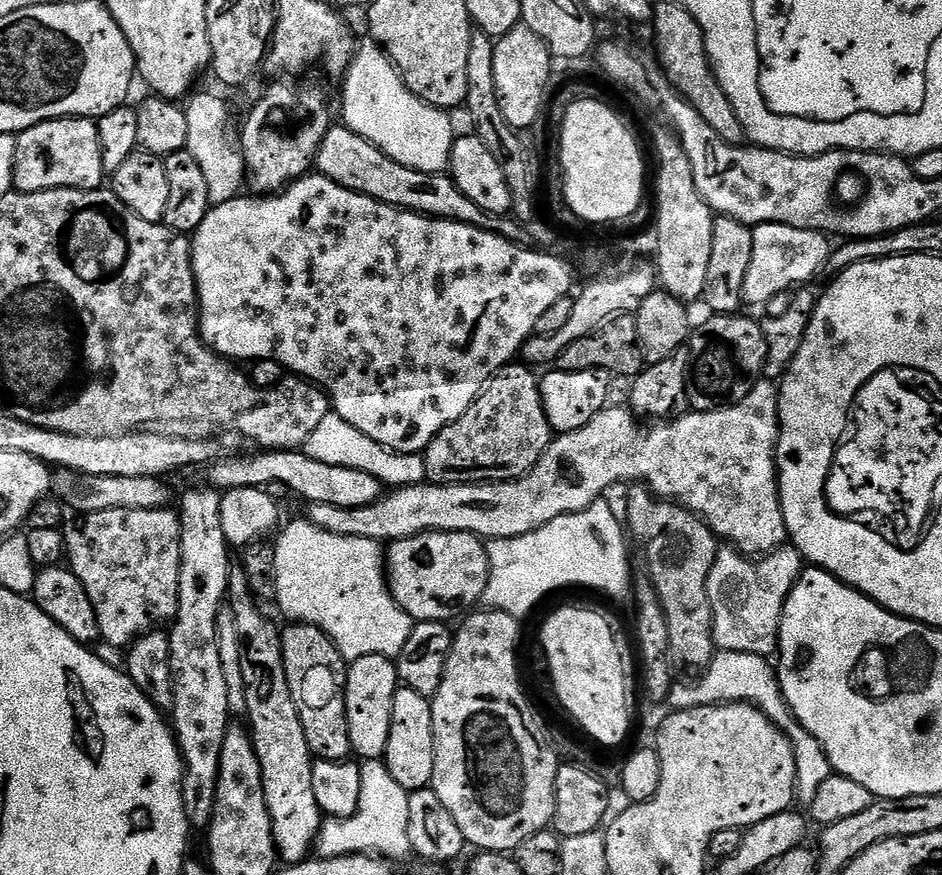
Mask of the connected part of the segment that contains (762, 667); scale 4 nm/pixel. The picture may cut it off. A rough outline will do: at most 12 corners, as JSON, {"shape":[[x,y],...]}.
{"shape":[[717,651],[704,675],[677,683],[673,709],[753,704],[788,735],[796,800],[814,794],[832,763],[788,711],[767,659]]}

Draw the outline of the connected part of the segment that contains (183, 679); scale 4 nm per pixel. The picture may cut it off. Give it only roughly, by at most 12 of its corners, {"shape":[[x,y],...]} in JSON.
{"shape":[[221,489],[178,505],[170,724],[189,825],[212,823],[234,712]]}

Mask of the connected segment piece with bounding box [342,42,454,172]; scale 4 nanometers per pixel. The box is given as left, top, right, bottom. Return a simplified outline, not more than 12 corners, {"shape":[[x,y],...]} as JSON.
{"shape":[[361,43],[344,120],[394,162],[444,172],[452,120]]}

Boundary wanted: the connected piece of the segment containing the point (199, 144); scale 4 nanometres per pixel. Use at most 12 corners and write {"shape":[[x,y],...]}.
{"shape":[[197,91],[186,104],[186,151],[215,206],[246,184],[227,106]]}

